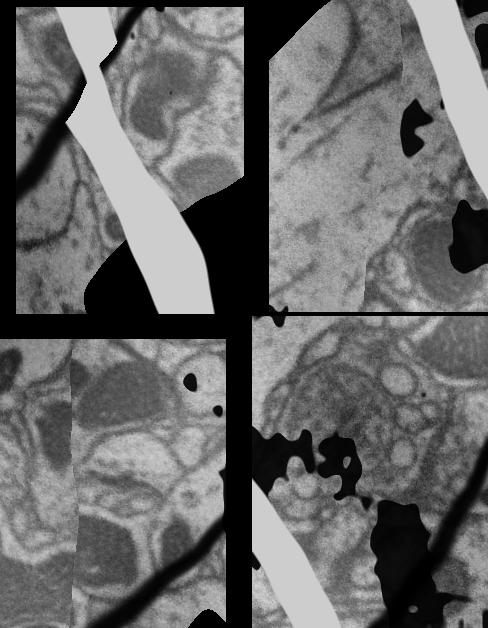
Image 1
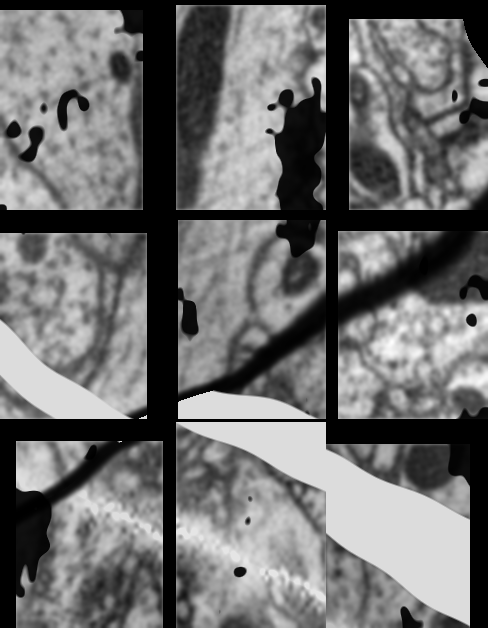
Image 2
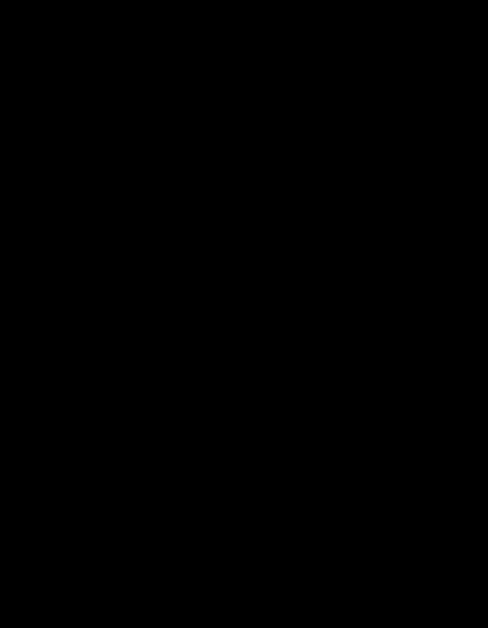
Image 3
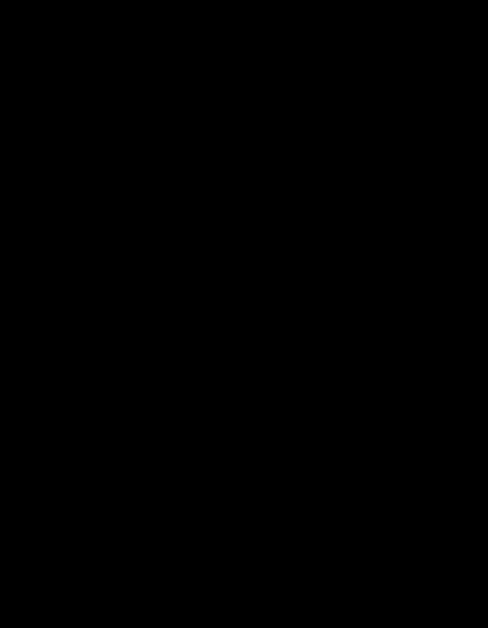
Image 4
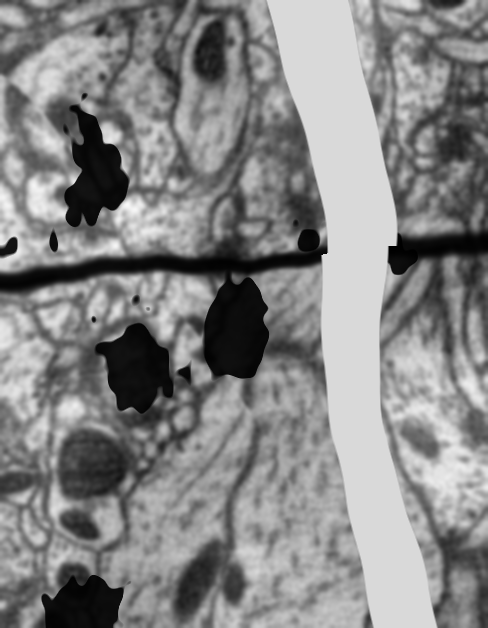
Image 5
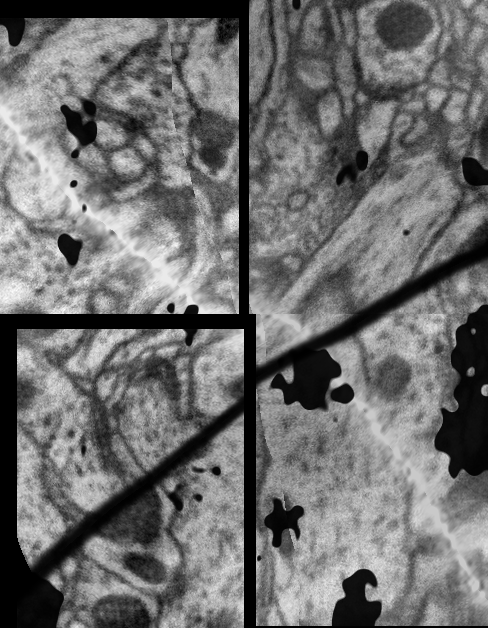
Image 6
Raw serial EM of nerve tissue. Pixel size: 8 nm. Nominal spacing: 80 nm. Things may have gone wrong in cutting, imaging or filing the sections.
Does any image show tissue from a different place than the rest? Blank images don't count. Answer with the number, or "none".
1

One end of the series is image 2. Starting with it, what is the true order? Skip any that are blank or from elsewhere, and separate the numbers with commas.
2, 5, 6

